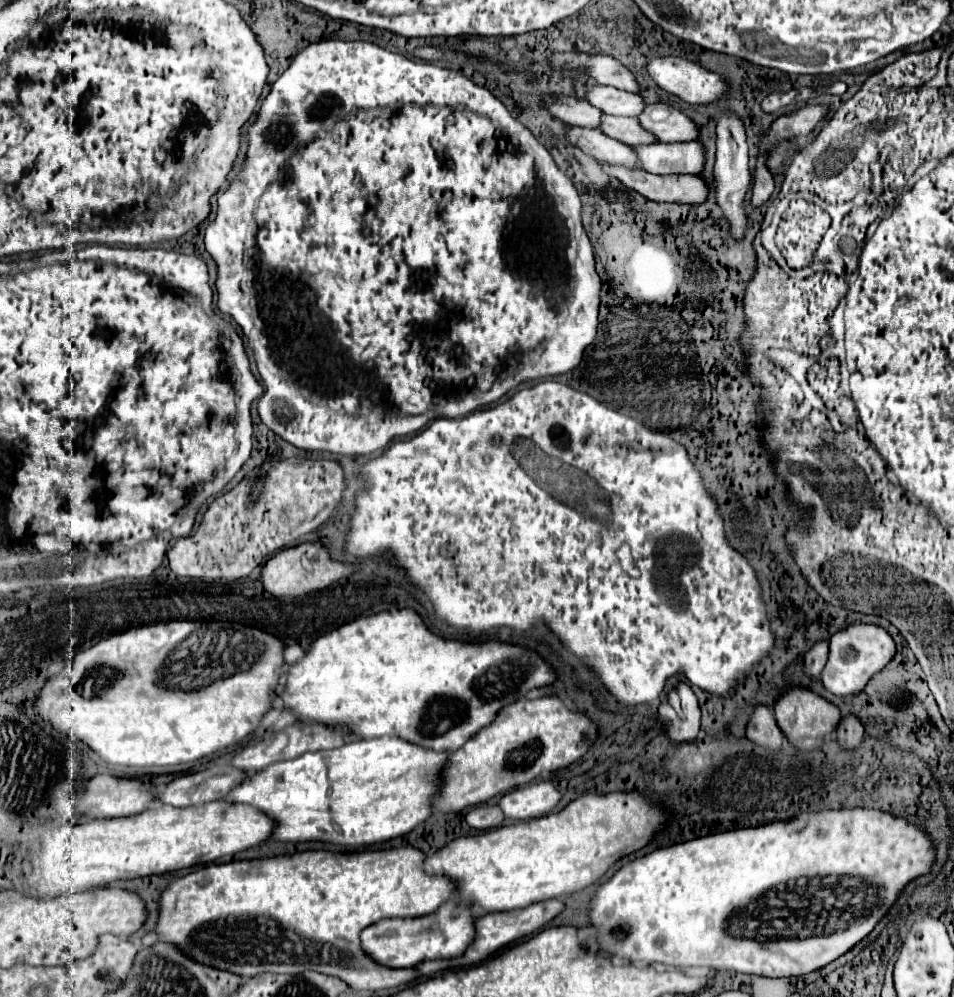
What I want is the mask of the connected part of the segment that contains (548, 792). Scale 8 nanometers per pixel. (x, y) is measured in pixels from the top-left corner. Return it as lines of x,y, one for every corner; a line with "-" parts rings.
537,781
504,794
498,802
506,820
530,820
550,814
562,794
551,781

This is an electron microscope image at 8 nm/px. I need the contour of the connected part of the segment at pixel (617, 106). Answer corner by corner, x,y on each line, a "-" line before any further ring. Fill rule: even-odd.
590,86
584,96
594,108
612,116
638,116
644,102
638,94
624,92
612,86

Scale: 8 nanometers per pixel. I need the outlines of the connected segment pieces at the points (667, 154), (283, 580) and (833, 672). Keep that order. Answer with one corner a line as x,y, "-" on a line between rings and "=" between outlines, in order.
654,142
646,146
630,146
634,148
640,166
652,174
698,174
704,166
704,150
700,142
678,142
678,144
664,144
=
308,542
308,544
300,544
300,546
294,546
294,548
282,550
276,556
272,556
264,564
260,580
262,580
262,586
268,594
272,594
276,598
286,598
286,596
304,596
304,594
322,590
328,584
332,584
332,582
336,582
342,576
348,576
352,572
354,572
354,566
332,562
328,558
328,552
320,544
310,544
=
870,624
848,626
846,630
840,630
830,638
830,652
828,652
828,662
822,670
822,684
830,694
838,698
858,696
864,690
866,682
890,662
894,652
896,644
884,628

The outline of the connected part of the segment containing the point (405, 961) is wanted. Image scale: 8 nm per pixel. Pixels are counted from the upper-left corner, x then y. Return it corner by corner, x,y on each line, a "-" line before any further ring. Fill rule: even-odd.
454,902
442,904
436,912
422,918
392,918
380,920
360,932
360,944
366,956
386,968
412,968
422,960
454,958
460,956
474,938
474,916
470,908
456,906

